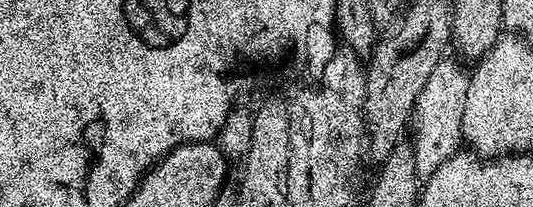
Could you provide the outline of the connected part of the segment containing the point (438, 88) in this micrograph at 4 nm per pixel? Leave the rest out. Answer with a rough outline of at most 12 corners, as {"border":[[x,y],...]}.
{"border":[[440,60],[410,118],[420,180],[456,154],[469,75]]}

